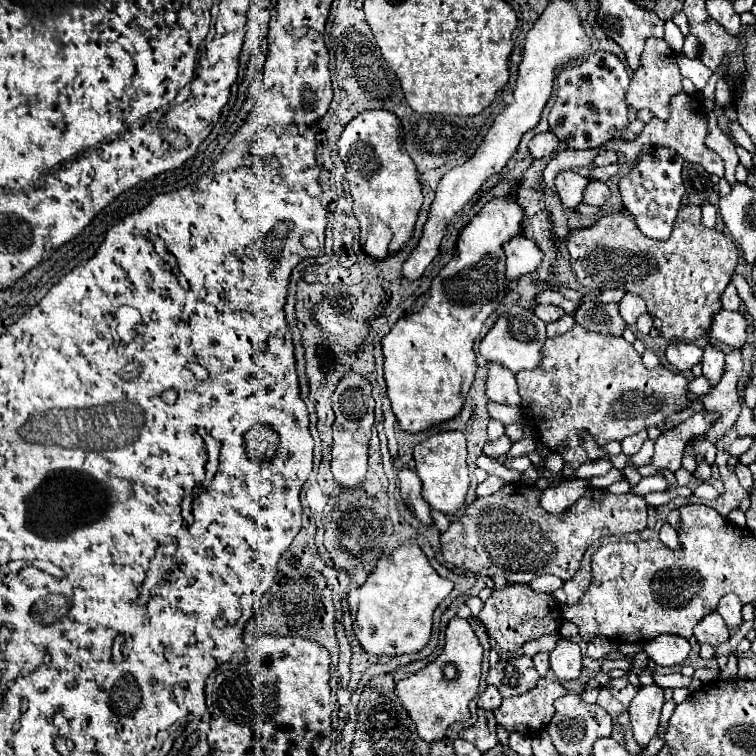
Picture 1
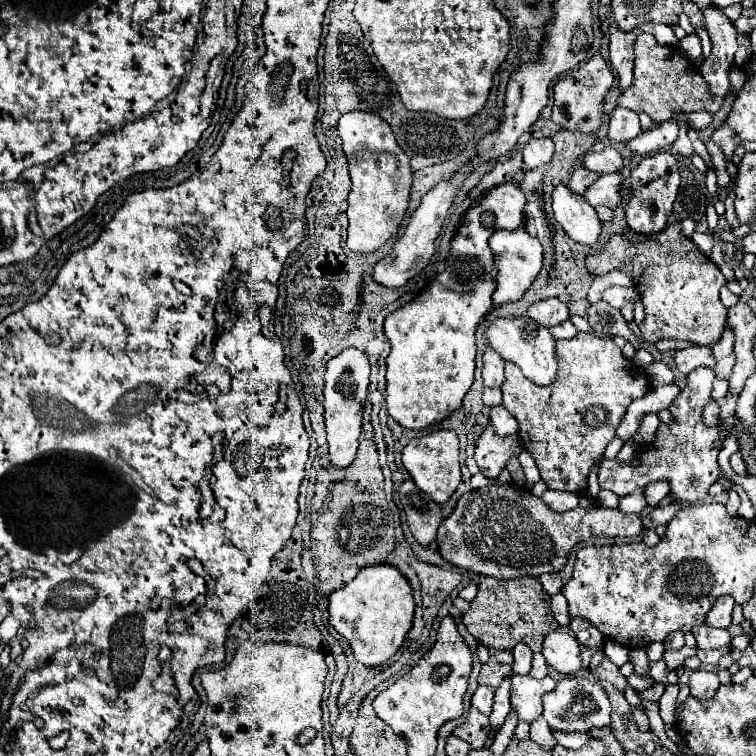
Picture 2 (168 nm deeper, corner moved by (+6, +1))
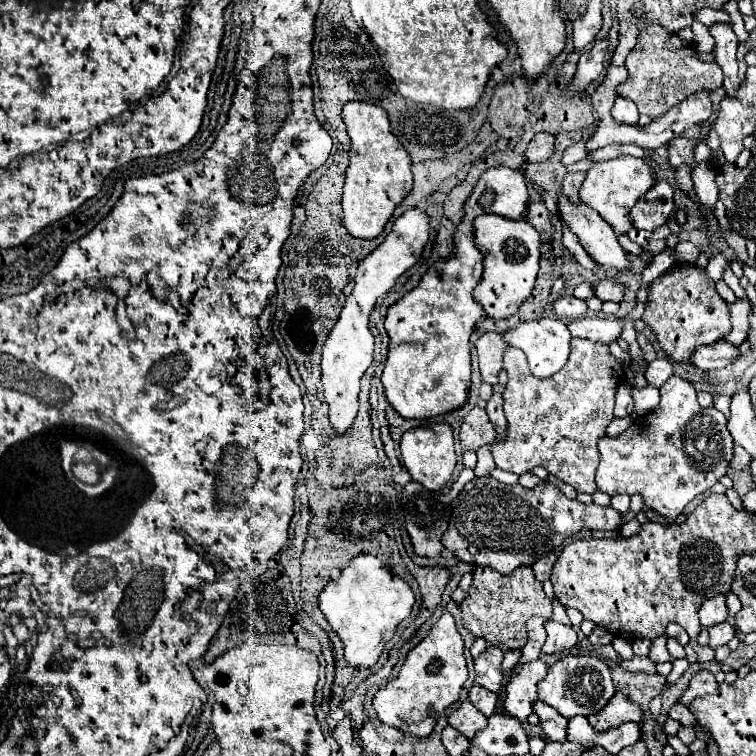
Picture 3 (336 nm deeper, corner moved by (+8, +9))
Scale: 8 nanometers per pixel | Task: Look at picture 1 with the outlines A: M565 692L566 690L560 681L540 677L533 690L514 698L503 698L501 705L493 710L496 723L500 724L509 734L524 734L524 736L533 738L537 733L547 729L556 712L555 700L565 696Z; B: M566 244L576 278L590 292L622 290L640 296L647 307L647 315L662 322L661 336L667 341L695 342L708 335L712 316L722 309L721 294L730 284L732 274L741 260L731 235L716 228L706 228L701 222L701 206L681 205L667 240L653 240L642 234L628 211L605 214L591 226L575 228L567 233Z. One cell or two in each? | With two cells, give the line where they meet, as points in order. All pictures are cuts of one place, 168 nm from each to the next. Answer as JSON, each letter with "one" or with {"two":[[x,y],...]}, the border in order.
{"A":"one","B":"one"}

